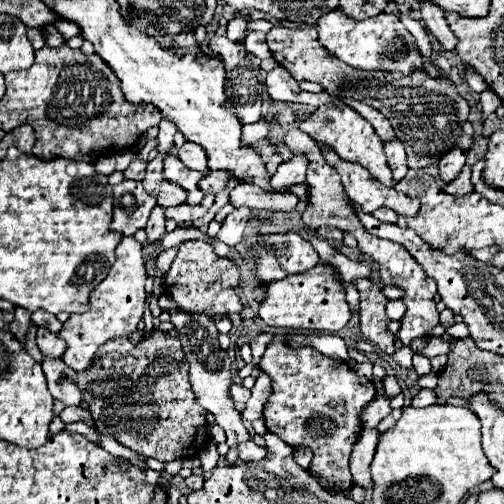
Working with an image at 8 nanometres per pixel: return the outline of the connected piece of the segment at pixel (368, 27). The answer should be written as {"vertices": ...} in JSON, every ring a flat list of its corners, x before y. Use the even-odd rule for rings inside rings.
{"vertices":[[334,10,324,14,318,24,318,38,320,44,332,52,338,60,350,64,352,68,360,68,360,70,384,70,384,72,400,72,404,76,424,70,418,46,414,42,414,36,408,34,408,30,404,28,404,24,400,22,398,16,394,14,378,14,374,18,366,18,362,22,350,20,344,16,344,12]]}

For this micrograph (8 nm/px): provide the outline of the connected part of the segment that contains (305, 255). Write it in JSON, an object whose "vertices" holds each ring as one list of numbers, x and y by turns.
{"vertices":[[288,232,284,236,270,236,274,252,278,252,278,262,286,274,300,274,318,264,318,252,302,236]]}

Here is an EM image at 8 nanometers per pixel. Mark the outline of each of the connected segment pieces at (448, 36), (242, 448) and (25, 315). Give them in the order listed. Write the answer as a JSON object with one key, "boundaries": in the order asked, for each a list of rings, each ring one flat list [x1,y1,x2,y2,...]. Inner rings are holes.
{"boundaries":[[[420,2,420,6,422,6,422,20,424,20,428,32,438,40,440,48,442,50,456,50,458,38,448,28,444,12,436,4,422,4]],[[248,440,248,442,238,444,238,454,240,454,240,460,254,462,254,460,262,460,262,456,266,456,266,450,256,446,252,440]],[[16,308,16,318,10,324,10,332,14,332,14,338,20,340,20,342,26,342,26,336,28,336,30,326,32,326,30,312,26,312,24,308]]]}

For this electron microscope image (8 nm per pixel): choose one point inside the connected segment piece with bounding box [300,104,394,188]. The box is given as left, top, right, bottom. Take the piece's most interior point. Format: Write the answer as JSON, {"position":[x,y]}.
{"position":[339,128]}

